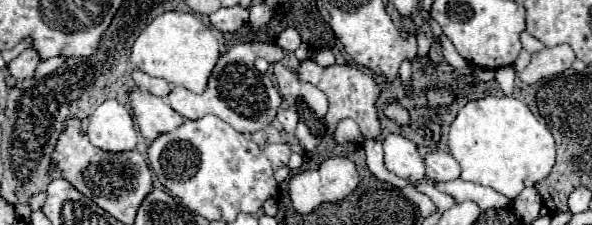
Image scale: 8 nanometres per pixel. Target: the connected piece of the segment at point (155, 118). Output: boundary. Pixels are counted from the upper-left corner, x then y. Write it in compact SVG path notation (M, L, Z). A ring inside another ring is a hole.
M143 90L131 92L131 106L135 110L135 122L141 134L153 142L165 132L173 132L183 124L183 116L177 114L165 98L153 96Z

